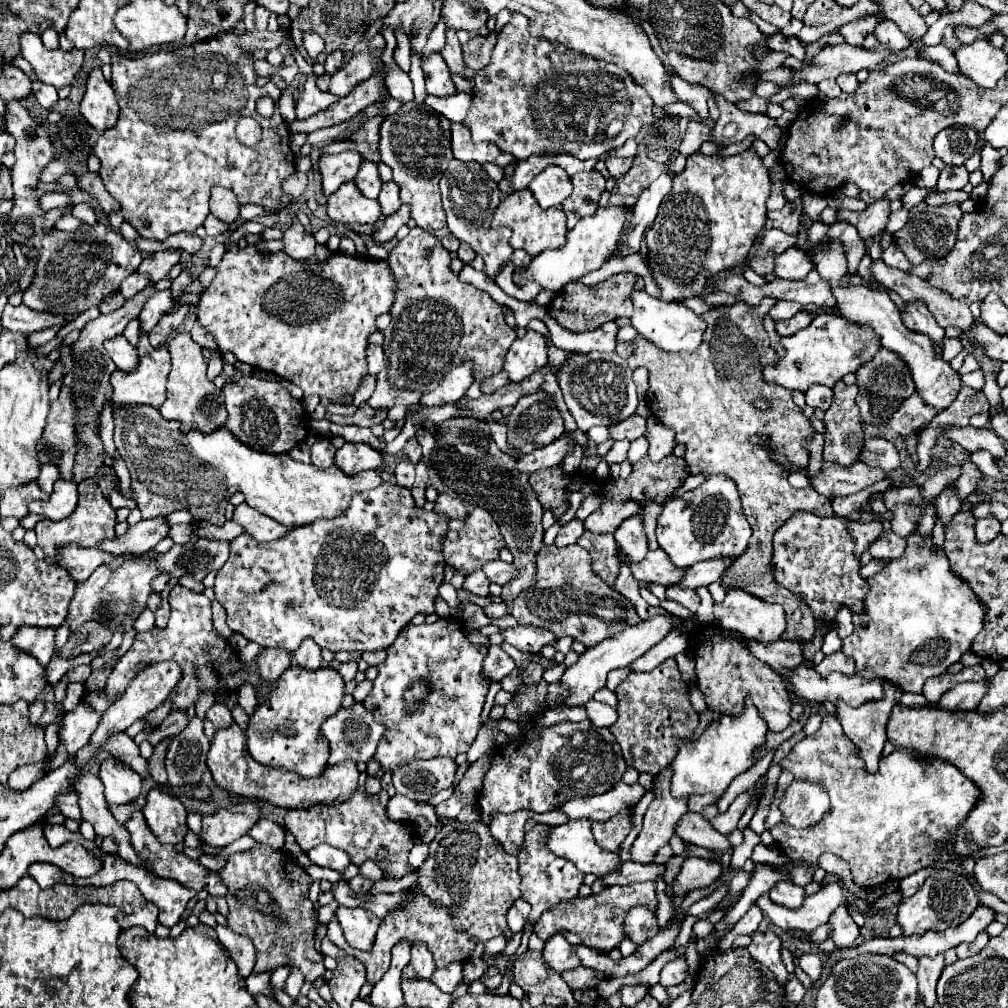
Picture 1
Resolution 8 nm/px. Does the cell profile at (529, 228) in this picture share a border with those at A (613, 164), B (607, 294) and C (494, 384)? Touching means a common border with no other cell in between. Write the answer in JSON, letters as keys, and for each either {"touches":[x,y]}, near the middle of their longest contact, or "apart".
{"A":"apart","B":"apart","C":"apart"}

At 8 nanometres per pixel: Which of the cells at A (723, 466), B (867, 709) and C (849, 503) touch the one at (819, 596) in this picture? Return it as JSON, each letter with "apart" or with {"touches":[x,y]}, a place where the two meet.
{"A":{"touches":[793,592]},"B":"apart","C":{"touches":[842,516]}}

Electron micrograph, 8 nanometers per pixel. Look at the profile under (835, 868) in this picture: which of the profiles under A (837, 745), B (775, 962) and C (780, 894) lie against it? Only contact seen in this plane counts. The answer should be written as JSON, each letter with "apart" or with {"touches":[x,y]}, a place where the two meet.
{"A":{"touches":[848,867]},"B":"apart","C":"apart"}

